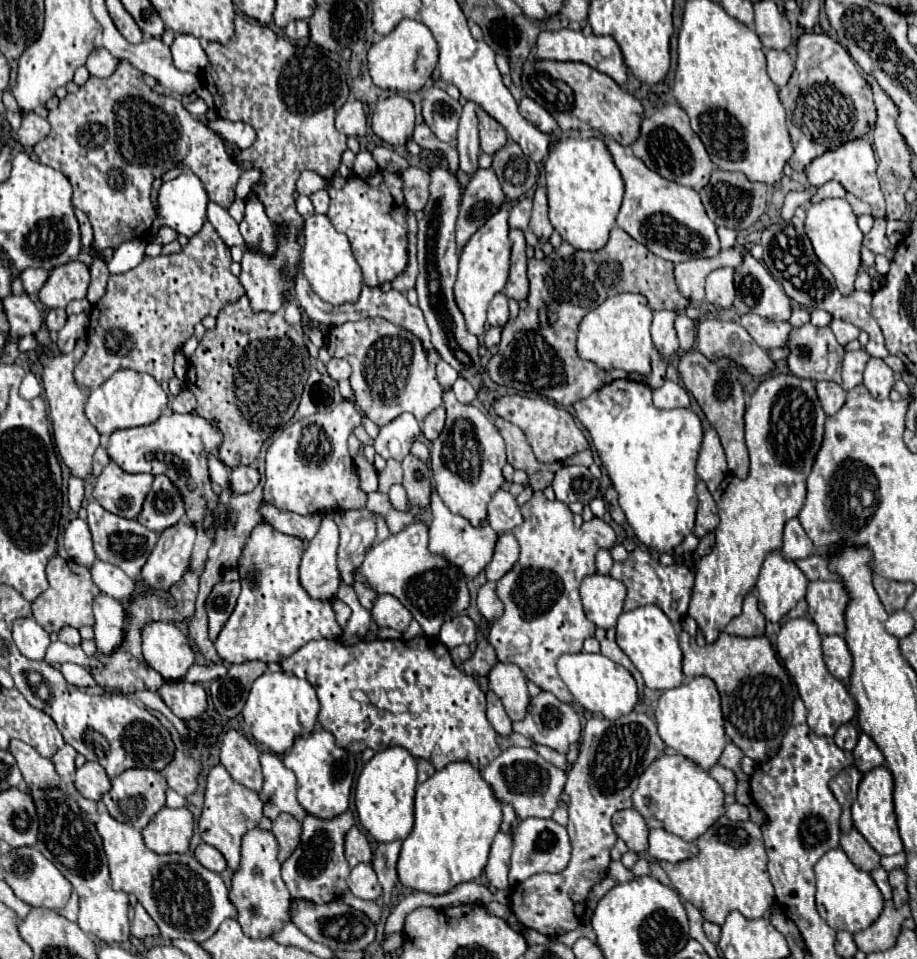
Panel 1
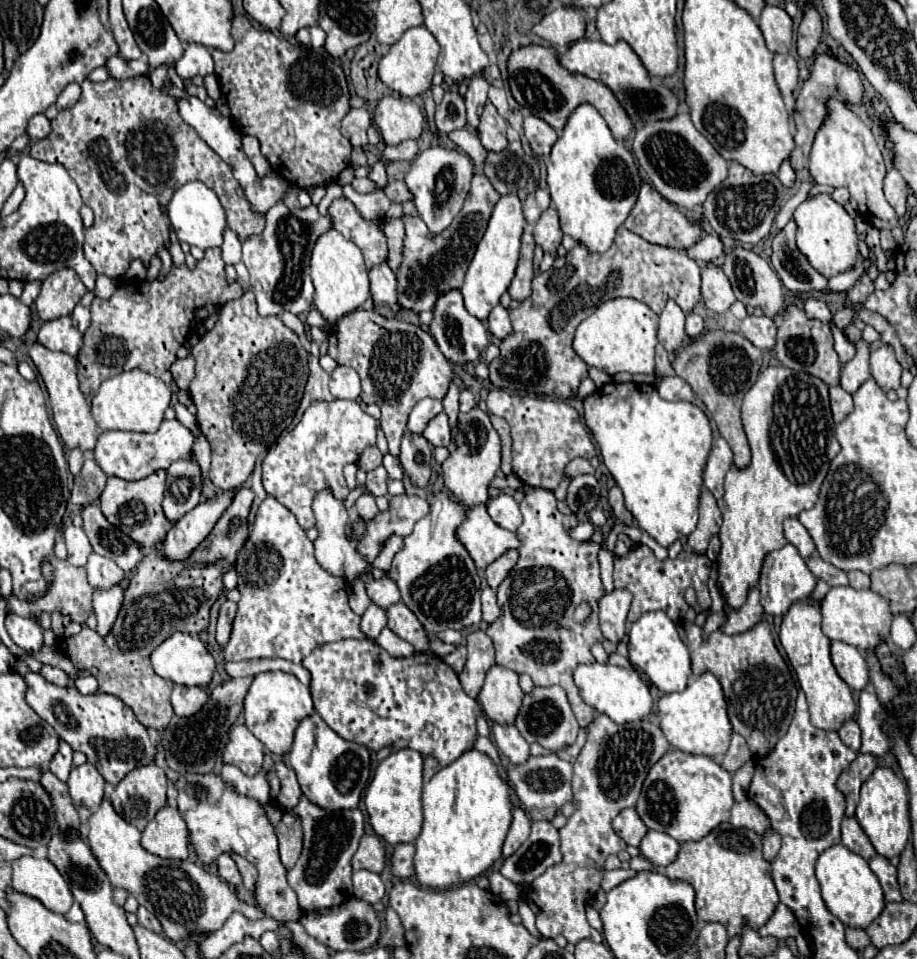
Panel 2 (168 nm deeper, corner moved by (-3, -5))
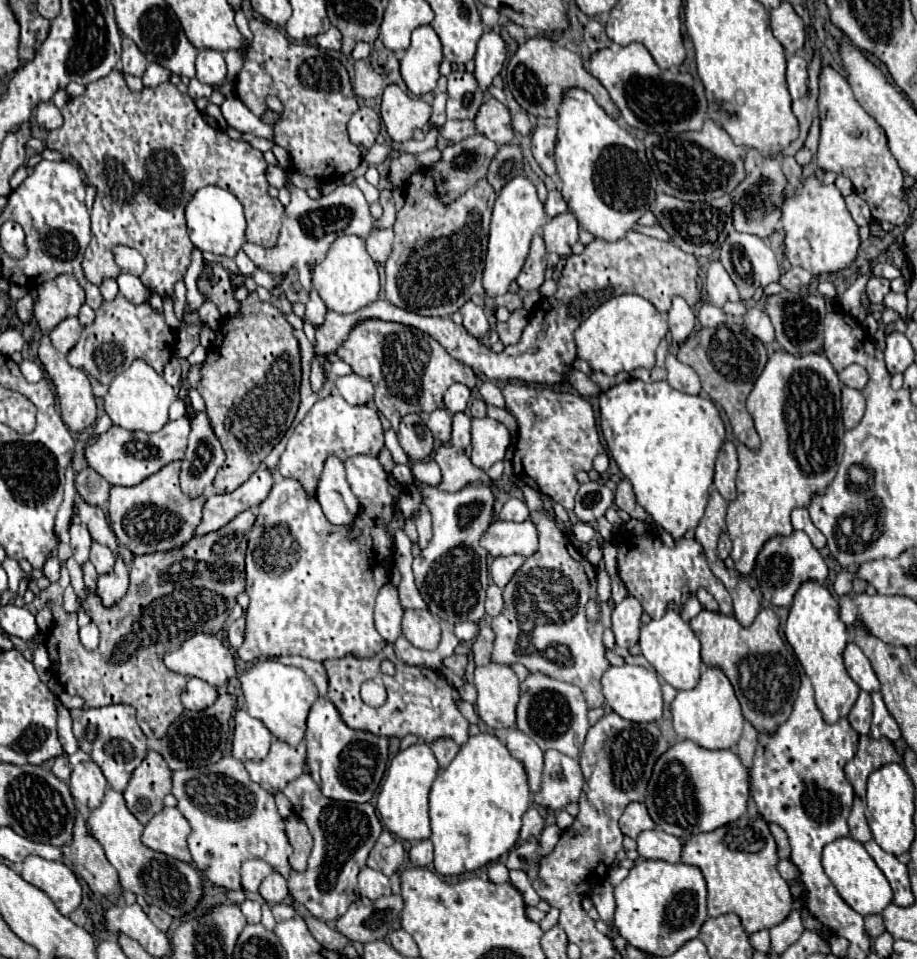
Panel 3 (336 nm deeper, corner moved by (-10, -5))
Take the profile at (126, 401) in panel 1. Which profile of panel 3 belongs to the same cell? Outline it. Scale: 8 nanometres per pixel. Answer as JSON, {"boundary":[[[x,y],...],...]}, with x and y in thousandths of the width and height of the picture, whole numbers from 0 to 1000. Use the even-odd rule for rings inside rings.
{"boundary":[[[150,374],[135,389],[124,393],[113,414],[113,424],[124,443],[142,449],[170,452],[183,441],[183,424],[192,414],[194,414],[192,408],[179,397],[179,393],[172,391],[164,381]]]}

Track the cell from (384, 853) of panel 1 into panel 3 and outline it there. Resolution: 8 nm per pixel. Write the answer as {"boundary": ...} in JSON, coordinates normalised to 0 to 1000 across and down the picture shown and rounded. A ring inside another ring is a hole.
{"boundary":[[[469,875],[454,877],[454,879],[447,883],[445,894],[447,894],[447,900],[454,902],[454,904],[467,904],[467,902],[471,902],[471,896],[473,896],[471,877],[469,877]]]}

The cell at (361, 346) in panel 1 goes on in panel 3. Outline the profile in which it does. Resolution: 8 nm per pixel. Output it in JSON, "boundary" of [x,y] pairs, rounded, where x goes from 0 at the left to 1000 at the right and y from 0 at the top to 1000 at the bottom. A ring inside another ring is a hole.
{"boundary":[[[397,333],[388,337],[366,370],[379,379],[386,389],[399,393],[408,401],[410,426],[427,441],[430,449],[434,449],[441,433],[480,426],[482,410],[486,410],[491,401],[504,399],[515,406],[521,399],[517,387],[491,372],[473,351],[458,343],[417,333]]]}

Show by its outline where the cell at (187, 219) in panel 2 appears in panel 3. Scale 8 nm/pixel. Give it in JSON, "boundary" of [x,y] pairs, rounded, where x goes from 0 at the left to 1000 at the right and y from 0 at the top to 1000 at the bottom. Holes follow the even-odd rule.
{"boundary":[[[233,193],[216,197],[212,201],[212,205],[205,210],[203,235],[205,235],[207,251],[218,262],[229,262],[233,266],[246,266],[253,270],[255,264],[260,264],[260,260],[266,253],[268,228],[266,228],[266,220],[264,220],[262,210],[253,201],[249,201],[240,195],[233,195]]]}

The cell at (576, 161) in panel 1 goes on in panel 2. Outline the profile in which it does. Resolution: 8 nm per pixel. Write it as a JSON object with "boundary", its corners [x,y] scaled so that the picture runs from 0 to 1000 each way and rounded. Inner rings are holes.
{"boundary":[[[634,107],[625,114],[605,147],[597,168],[597,193],[605,218],[610,220],[612,239],[642,262],[662,262],[671,249],[673,237],[692,216],[697,193],[701,187],[692,170],[692,162],[673,147],[653,116]]]}

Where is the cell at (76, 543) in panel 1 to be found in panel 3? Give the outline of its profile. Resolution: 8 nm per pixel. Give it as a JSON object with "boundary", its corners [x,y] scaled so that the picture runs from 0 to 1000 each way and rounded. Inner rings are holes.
{"boundary":[[[79,545],[76,547],[76,570],[81,572],[81,585],[85,589],[92,589],[96,585],[98,568],[100,568],[100,560],[98,560],[96,550],[89,545]]]}

